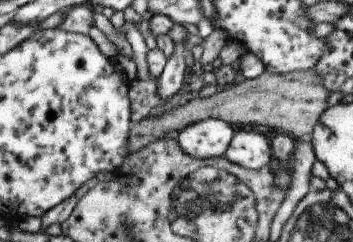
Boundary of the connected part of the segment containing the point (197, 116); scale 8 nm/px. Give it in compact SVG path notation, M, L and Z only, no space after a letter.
M314 69L289 73L269 73L262 71L260 76L244 79L231 88L215 92L212 96L199 99L196 97L185 105L169 112L156 110L137 124L132 124L128 133L128 154L140 150L152 141L156 141L170 130L180 132L185 126L204 119L220 119L233 127L234 124L261 124L286 133L295 140L309 138L318 117L326 110L328 91L323 87L321 78Z

